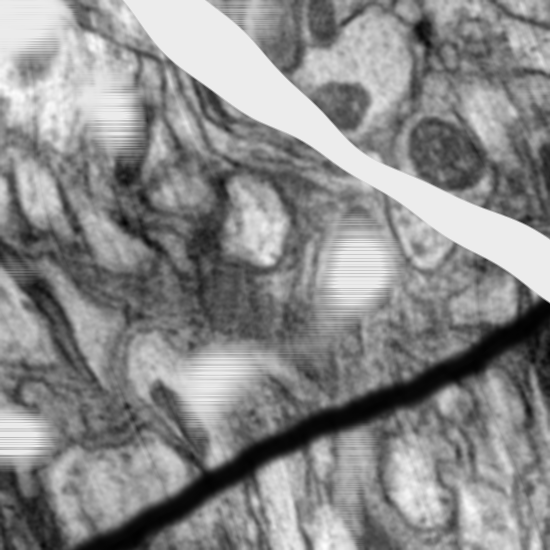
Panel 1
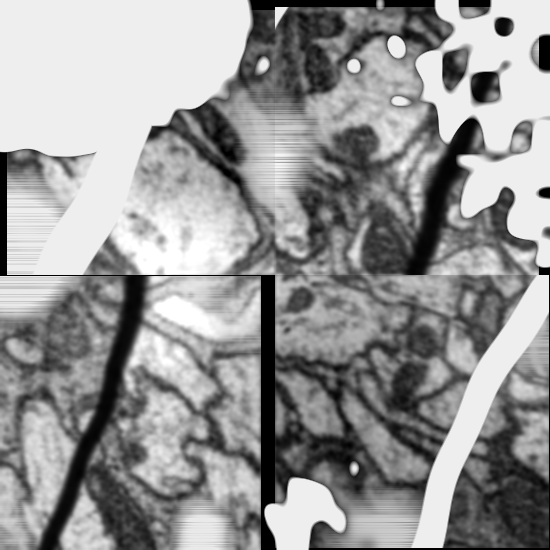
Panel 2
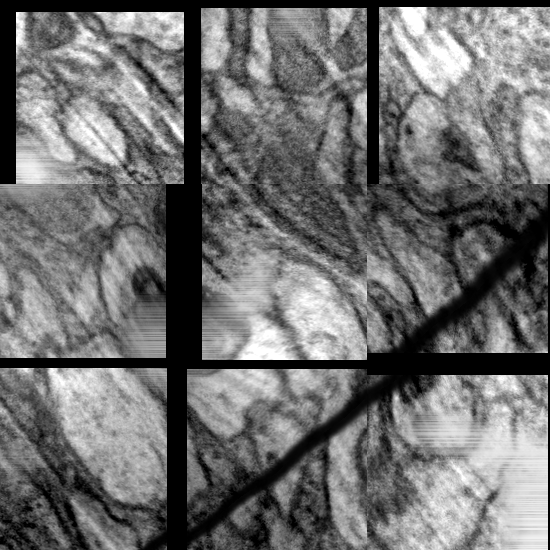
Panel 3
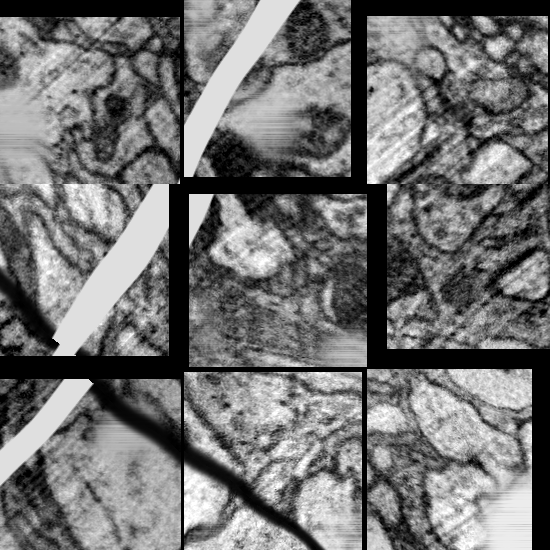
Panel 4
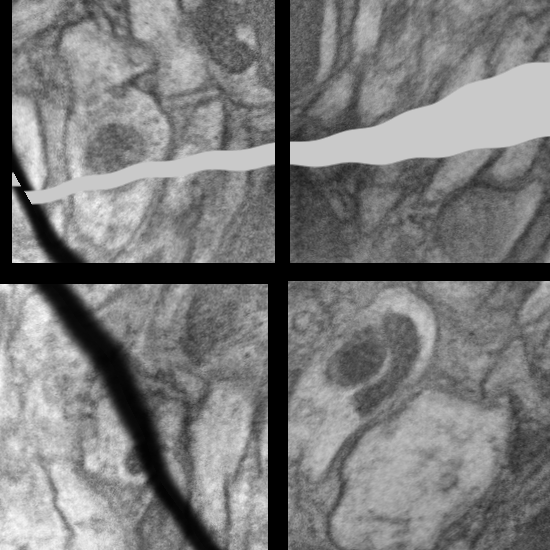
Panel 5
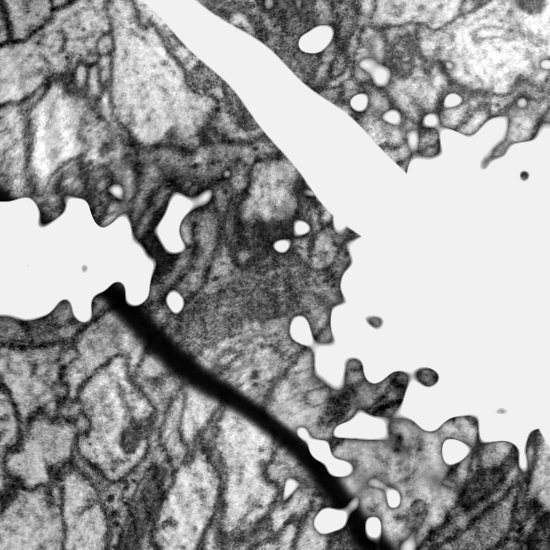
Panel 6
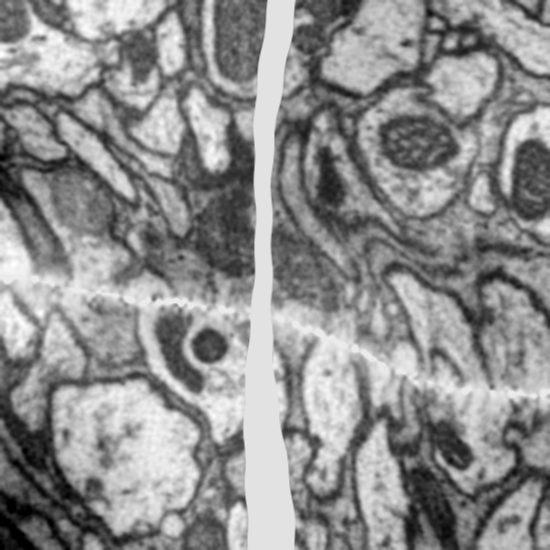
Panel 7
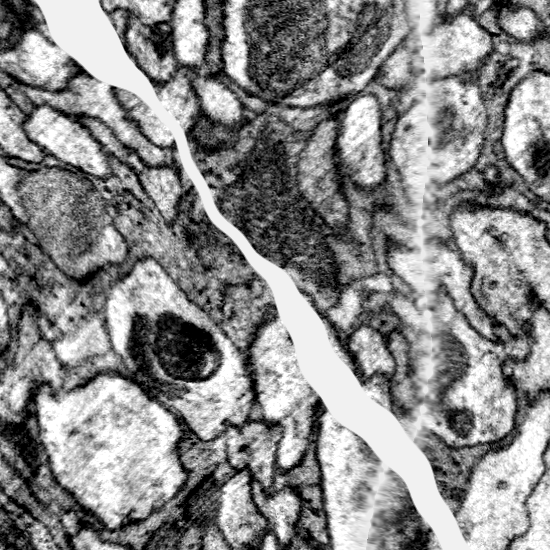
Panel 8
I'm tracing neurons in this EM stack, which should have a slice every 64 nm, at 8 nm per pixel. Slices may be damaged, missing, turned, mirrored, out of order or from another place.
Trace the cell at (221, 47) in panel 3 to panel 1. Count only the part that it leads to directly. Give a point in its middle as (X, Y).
(183, 124)

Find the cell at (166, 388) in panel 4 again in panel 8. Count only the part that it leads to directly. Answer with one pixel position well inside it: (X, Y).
(216, 401)

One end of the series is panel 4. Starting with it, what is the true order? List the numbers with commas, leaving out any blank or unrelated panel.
4, 1, 2, 6, 7, 5, 8, 3

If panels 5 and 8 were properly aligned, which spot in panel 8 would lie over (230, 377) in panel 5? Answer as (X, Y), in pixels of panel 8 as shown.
(283, 349)

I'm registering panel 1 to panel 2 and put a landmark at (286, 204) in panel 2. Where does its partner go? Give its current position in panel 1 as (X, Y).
(265, 201)

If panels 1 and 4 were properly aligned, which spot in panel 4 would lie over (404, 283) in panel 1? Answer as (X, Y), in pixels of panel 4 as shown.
(429, 270)

